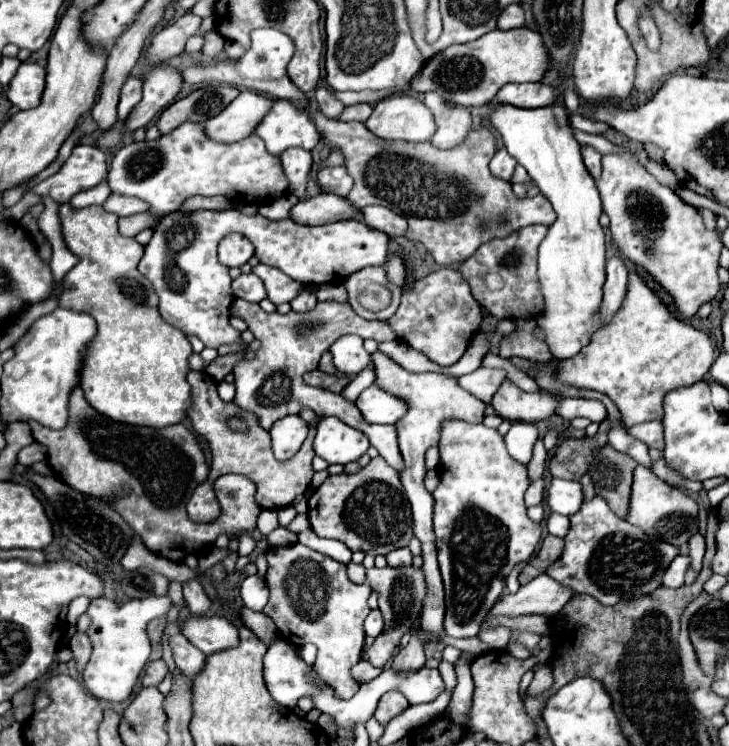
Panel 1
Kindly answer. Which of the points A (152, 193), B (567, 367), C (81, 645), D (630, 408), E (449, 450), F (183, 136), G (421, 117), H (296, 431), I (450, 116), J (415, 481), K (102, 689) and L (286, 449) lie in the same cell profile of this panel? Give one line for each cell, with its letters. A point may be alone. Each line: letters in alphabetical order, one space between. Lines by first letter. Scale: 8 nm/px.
A F
B D
C
E
G
H L
I
J
K

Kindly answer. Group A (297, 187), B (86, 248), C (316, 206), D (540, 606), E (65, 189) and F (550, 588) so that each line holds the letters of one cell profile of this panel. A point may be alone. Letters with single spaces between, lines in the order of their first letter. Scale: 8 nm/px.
A
B
C
D F
E

